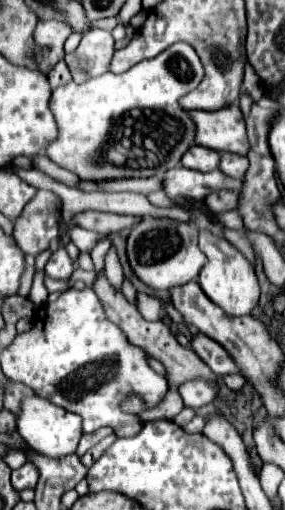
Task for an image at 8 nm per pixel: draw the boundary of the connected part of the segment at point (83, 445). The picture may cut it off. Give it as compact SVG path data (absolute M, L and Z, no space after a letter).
M108 428L108 430L98 430L98 432L92 432L92 434L84 434L82 436L82 440L80 440L80 444L78 444L78 450L76 450L76 454L78 456L84 456L92 446L96 446L102 438L106 438L108 434L112 434L112 430Z

